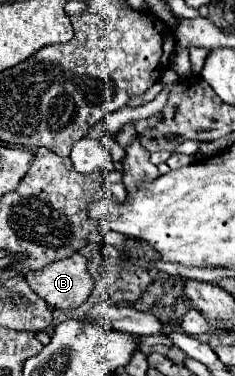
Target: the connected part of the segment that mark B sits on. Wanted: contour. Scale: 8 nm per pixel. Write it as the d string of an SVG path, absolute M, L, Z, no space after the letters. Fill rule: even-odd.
M77 252L69 258L55 260L41 270L27 272L25 280L39 298L59 310L77 308L93 290L93 280L87 272L87 258Z

